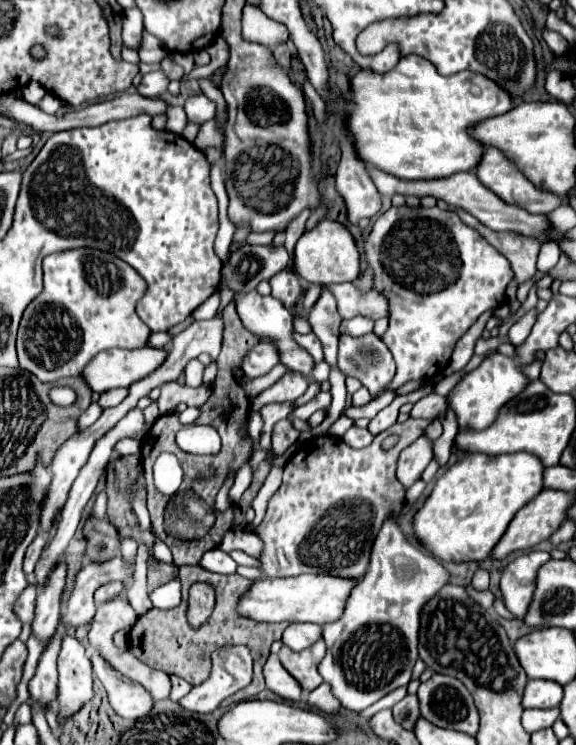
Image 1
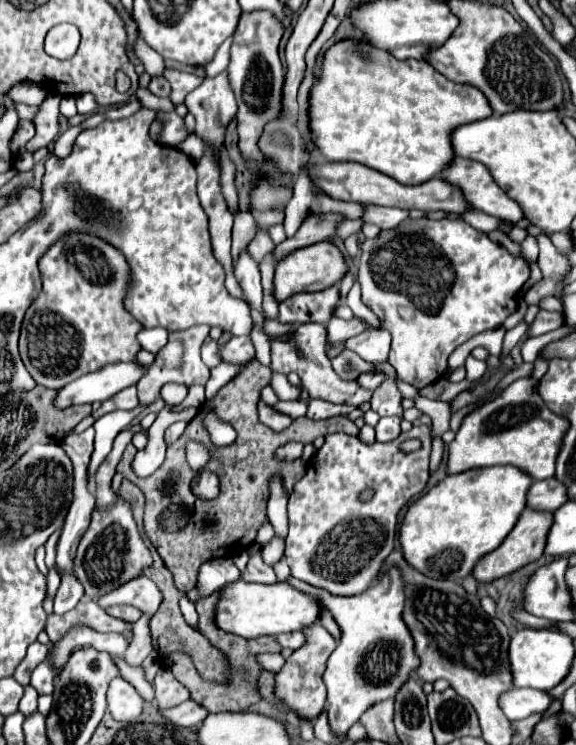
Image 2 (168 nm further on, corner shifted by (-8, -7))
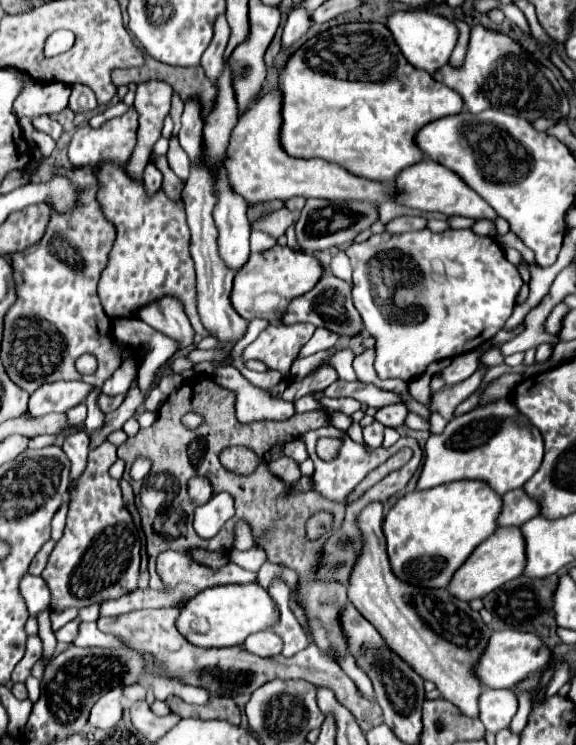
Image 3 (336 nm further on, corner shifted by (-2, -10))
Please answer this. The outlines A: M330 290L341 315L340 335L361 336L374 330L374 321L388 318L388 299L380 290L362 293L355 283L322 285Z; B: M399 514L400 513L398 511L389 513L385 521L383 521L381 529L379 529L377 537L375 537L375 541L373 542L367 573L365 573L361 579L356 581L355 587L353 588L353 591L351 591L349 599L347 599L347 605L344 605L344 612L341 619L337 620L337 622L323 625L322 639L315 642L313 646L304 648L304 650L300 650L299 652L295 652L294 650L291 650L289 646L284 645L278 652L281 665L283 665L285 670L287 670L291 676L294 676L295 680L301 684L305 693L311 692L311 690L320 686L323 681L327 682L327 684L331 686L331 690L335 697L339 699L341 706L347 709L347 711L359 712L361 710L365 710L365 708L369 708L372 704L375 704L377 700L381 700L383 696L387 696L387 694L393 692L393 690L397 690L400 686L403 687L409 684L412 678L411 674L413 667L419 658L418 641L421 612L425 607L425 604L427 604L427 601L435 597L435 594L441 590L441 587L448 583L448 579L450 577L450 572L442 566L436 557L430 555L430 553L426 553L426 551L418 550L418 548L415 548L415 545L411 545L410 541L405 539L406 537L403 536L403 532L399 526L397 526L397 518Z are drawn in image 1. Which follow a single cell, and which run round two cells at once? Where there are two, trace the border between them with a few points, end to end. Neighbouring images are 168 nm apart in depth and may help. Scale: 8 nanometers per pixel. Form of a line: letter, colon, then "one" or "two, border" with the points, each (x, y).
A: two, border (342, 321), (356, 314), (368, 316), (373, 321)
B: two, border (323, 638), (325, 652), (317, 666), (317, 671), (323, 680)

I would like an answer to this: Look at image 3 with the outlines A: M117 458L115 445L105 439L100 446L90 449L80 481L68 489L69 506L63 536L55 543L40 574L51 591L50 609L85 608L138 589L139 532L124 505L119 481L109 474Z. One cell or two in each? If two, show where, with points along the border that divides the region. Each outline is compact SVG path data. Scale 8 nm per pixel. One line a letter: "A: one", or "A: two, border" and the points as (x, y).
A: one

